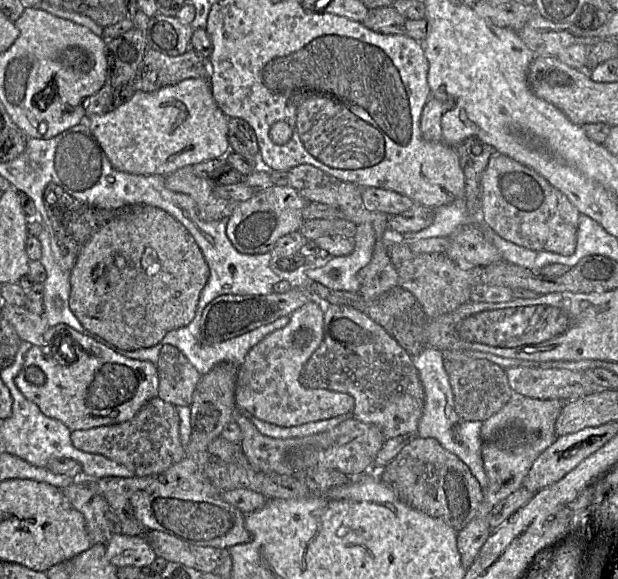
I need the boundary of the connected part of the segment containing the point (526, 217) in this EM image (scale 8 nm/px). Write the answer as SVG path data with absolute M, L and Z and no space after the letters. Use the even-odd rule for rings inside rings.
M493 155L481 177L483 224L516 245L572 255L577 244L579 211L535 170L503 155Z

